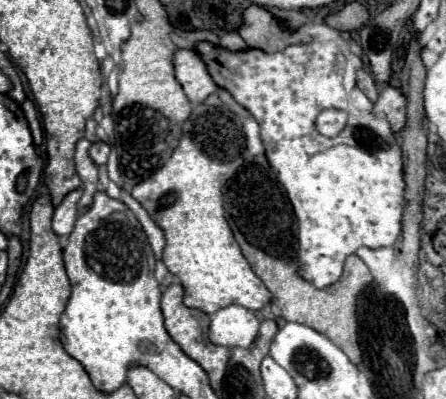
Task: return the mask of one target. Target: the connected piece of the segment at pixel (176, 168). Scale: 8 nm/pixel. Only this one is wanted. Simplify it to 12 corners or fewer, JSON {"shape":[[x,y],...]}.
{"shape":[[196,105],[132,189],[184,305],[258,311],[270,291],[224,219],[242,119]]}

